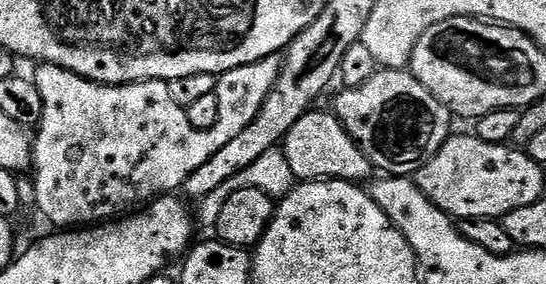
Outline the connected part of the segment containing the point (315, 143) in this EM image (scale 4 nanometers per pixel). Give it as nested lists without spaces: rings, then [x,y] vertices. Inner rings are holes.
[[[312,109],[306,111],[289,129],[289,133],[283,138],[281,144],[283,155],[289,161],[289,169],[293,169],[296,180],[299,181],[323,181],[329,179],[345,179],[348,181],[370,180],[373,168],[365,153],[349,137],[349,133],[339,124],[339,118],[330,110],[319,111]]]

